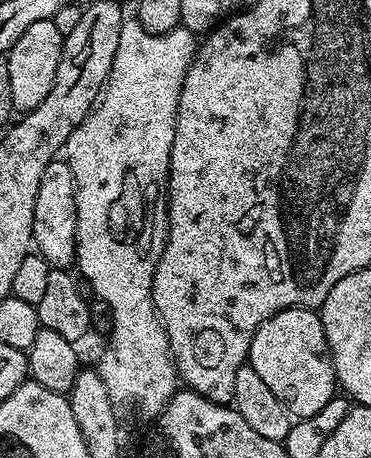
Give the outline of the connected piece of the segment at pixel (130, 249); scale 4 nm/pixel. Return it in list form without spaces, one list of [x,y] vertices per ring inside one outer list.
[[[126,19],[119,31],[119,48],[115,50],[115,63],[111,63],[109,81],[93,110],[71,131],[63,150],[63,159],[71,167],[71,175],[75,179],[75,207],[77,208],[77,260],[75,269],[82,278],[89,280],[89,285],[105,300],[109,313],[113,316],[113,334],[109,337],[109,346],[101,353],[101,362],[95,365],[97,374],[103,379],[107,387],[107,395],[111,395],[113,409],[122,418],[142,417],[143,420],[152,422],[162,411],[165,405],[173,398],[179,389],[177,369],[173,365],[173,353],[169,350],[169,340],[161,321],[157,318],[157,309],[153,305],[153,276],[157,270],[159,259],[165,250],[165,240],[169,234],[169,156],[171,147],[175,143],[175,119],[177,118],[177,104],[179,91],[183,87],[183,79],[197,53],[198,38],[189,29],[178,27],[166,33],[148,33],[136,19]]]

